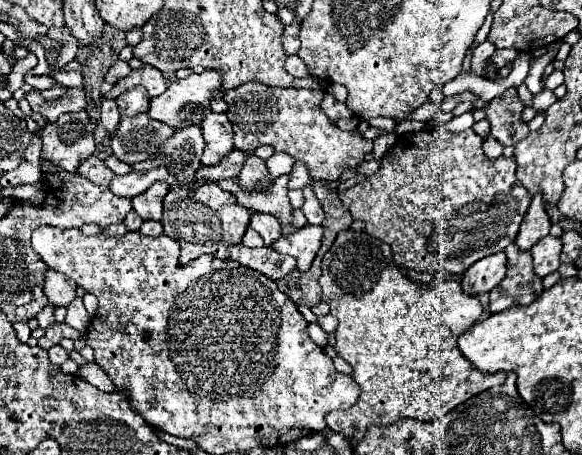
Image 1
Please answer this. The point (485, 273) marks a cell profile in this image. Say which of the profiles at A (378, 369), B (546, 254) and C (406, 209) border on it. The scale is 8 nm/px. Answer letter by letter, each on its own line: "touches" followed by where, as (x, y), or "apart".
A: touches (465, 292)
B: apart
C: touches (480, 259)

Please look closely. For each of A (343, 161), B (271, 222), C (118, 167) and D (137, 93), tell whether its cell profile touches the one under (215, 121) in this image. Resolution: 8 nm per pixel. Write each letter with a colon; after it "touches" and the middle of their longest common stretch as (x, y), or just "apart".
A: touches (231, 127)
B: apart
C: apart
D: apart

